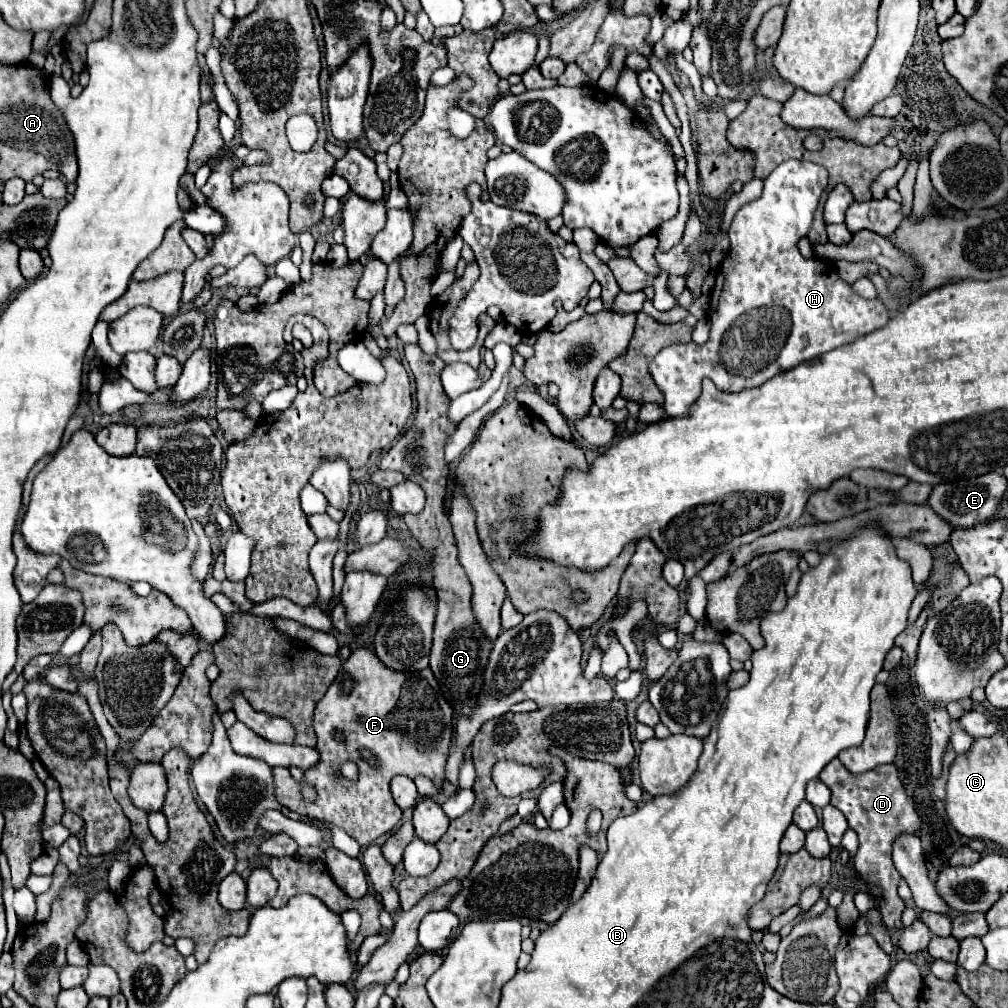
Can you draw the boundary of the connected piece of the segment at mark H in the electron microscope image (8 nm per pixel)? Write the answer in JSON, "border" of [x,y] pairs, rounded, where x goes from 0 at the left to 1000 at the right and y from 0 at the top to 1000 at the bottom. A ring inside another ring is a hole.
{"border":[[[780,159],[764,171],[756,194],[730,210],[722,230],[724,250],[704,292],[702,339],[696,343],[683,339],[657,345],[645,361],[645,371],[659,389],[663,413],[681,413],[685,409],[685,403],[696,391],[698,373],[716,389],[752,385],[776,367],[843,341],[883,317],[875,298],[853,296],[817,258],[802,258],[790,246],[790,240],[804,228],[819,181],[819,167],[798,159]],[[772,327],[778,333],[770,337],[770,343],[764,343],[762,331]]]}

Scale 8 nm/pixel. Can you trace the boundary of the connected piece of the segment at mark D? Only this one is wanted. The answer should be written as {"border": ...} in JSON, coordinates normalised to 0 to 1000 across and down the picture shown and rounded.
{"border":[[[827,752],[812,770],[823,784],[825,784],[825,800],[829,800],[841,813],[841,819],[849,823],[853,839],[847,849],[847,861],[863,879],[869,879],[873,887],[867,887],[873,897],[871,903],[875,905],[875,913],[879,921],[895,921],[893,907],[897,903],[897,895],[889,885],[893,875],[891,863],[885,855],[885,835],[891,825],[905,825],[909,827],[913,821],[913,810],[909,808],[907,798],[903,798],[895,776],[891,772],[891,764],[887,758],[877,758],[857,768],[845,768],[831,752]]]}

